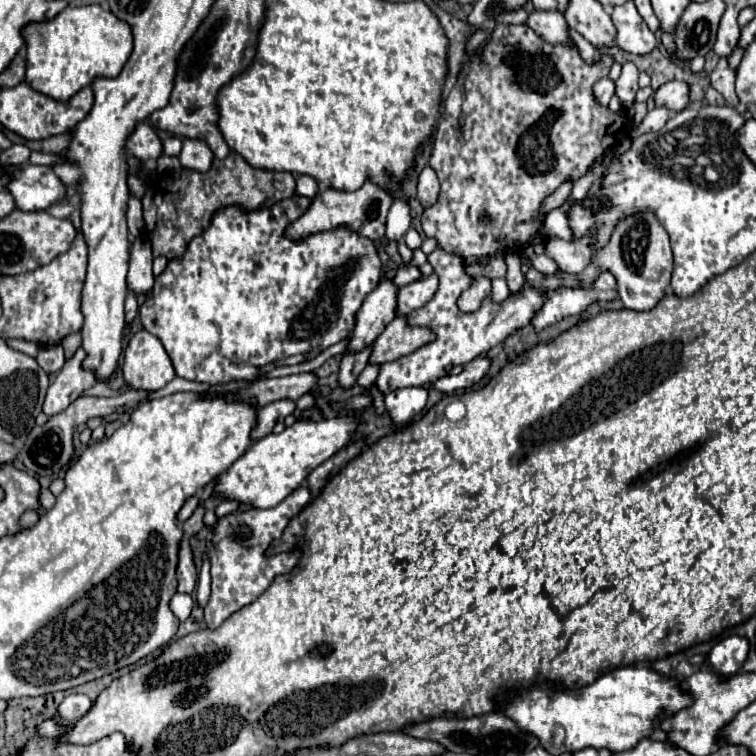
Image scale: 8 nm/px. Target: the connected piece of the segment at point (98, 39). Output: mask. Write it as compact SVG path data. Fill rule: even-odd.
M78 6L78 8L64 8L54 20L48 22L36 22L22 30L28 56L26 56L26 82L36 90L42 92L58 102L68 102L76 92L80 92L84 86L90 86L96 78L116 78L120 70L124 68L126 60L132 52L132 30L130 26L116 18L108 8L104 6Z

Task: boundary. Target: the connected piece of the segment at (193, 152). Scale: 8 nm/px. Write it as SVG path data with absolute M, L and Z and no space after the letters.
M184 140L184 148L180 154L180 162L184 168L194 168L198 172L206 172L212 164L214 154L202 140Z

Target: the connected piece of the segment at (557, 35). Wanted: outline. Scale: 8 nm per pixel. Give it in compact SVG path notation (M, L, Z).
M532 10L526 20L526 26L530 26L534 32L538 32L538 36L542 36L544 40L550 40L552 44L570 40L568 24L562 12L558 10Z

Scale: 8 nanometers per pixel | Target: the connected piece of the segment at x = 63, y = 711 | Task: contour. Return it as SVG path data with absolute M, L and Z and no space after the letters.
M72 694L72 696L64 698L64 702L60 704L58 712L60 712L62 720L70 720L72 722L72 720L82 718L90 710L90 706L92 706L92 702L90 702L88 696L84 696L84 694Z

